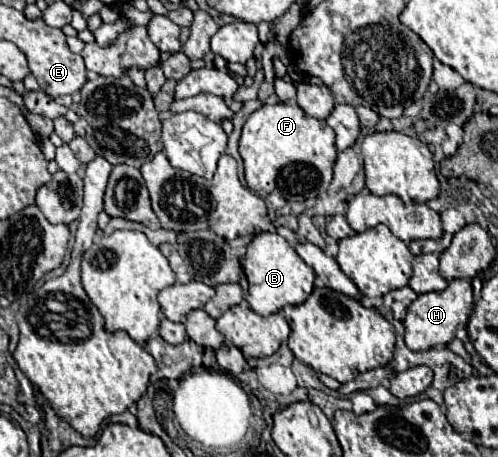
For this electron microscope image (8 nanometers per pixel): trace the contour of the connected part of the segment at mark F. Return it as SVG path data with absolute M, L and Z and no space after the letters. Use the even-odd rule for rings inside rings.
M296 103L262 105L256 109L244 123L238 151L244 159L248 187L256 193L278 193L288 201L306 201L326 193L338 153L334 131L324 121L306 115Z

